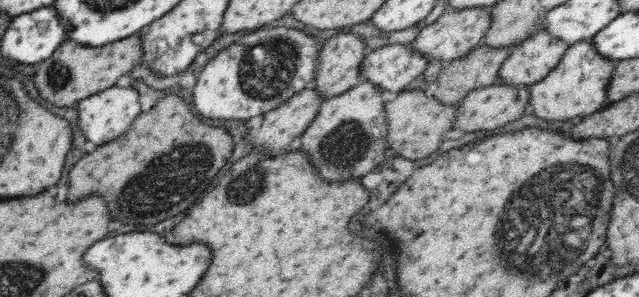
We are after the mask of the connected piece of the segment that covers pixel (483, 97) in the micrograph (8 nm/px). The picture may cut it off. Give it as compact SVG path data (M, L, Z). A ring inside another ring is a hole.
M498 83L486 87L476 87L462 98L460 109L458 109L458 119L456 119L456 129L470 133L470 131L488 131L488 129L502 127L508 121L518 119L521 115L529 112L529 99L530 88L528 85L514 87Z

